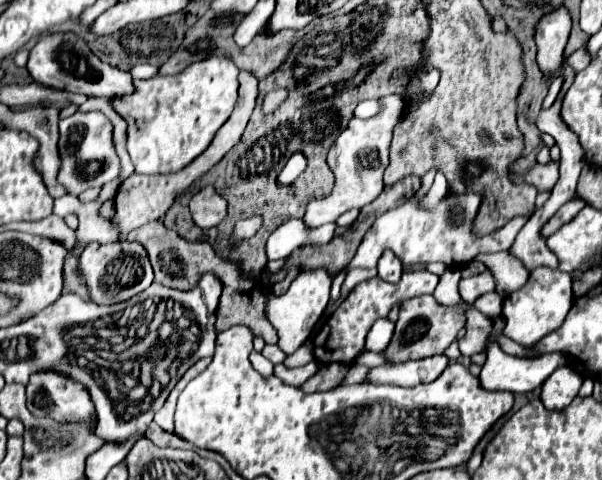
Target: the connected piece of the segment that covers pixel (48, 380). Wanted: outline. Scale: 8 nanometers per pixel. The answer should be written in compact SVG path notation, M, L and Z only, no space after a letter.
M44 371L44 373L30 375L30 381L26 385L26 407L30 409L32 415L50 417L56 419L58 423L88 421L90 415L94 413L94 405L86 387L58 371Z

